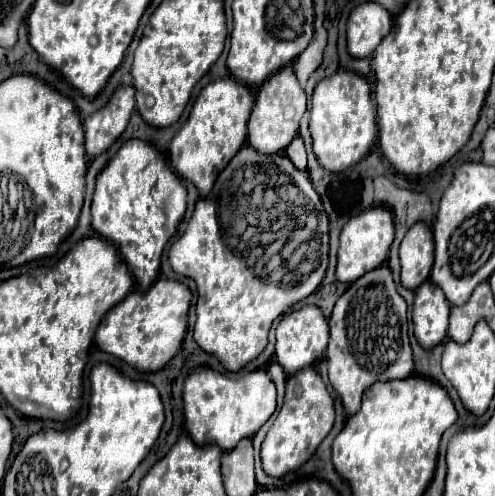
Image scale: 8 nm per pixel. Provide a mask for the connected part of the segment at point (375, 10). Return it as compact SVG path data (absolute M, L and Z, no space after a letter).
M364 2L356 6L346 24L348 52L354 58L366 58L374 52L380 40L390 32L392 16L378 2Z

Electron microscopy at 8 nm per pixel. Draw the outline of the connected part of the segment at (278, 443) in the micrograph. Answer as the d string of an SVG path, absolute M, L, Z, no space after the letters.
M304 368L286 380L286 396L284 404L278 412L278 418L270 426L264 442L262 442L262 468L270 476L284 476L290 470L302 466L318 448L318 444L326 438L334 424L334 400L326 392L322 376L312 368Z

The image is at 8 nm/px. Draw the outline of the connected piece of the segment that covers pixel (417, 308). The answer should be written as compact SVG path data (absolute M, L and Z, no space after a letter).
M426 280L416 288L412 322L414 322L414 336L420 342L420 346L432 348L446 338L448 312L450 304L436 284Z

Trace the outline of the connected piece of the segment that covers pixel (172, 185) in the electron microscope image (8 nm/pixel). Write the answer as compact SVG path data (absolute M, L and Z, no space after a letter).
M138 138L128 140L96 178L92 228L98 236L118 246L140 290L154 284L160 270L162 250L174 236L184 212L186 188L172 172L166 158L150 142Z

